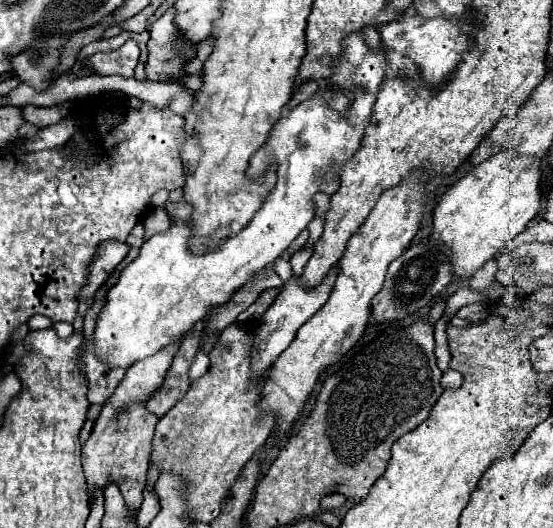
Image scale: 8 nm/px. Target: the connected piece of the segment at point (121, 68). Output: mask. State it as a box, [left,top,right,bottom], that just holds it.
[88,38,140,78]

